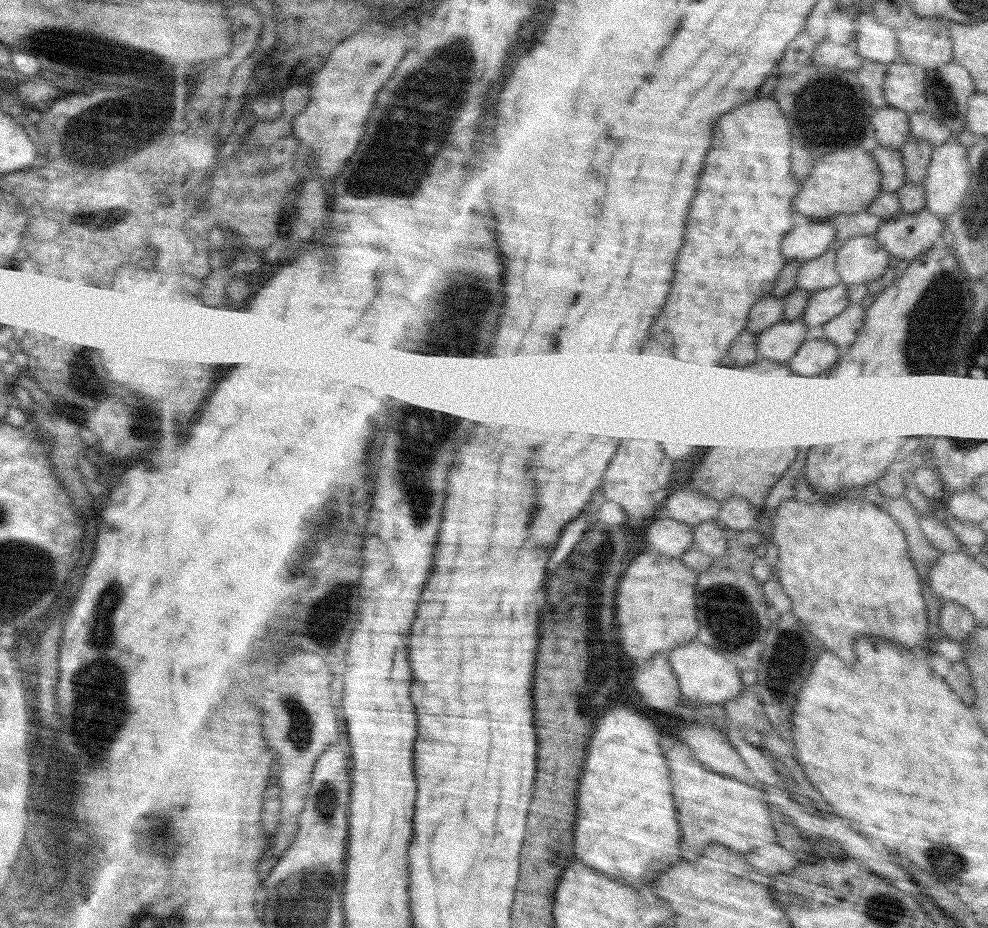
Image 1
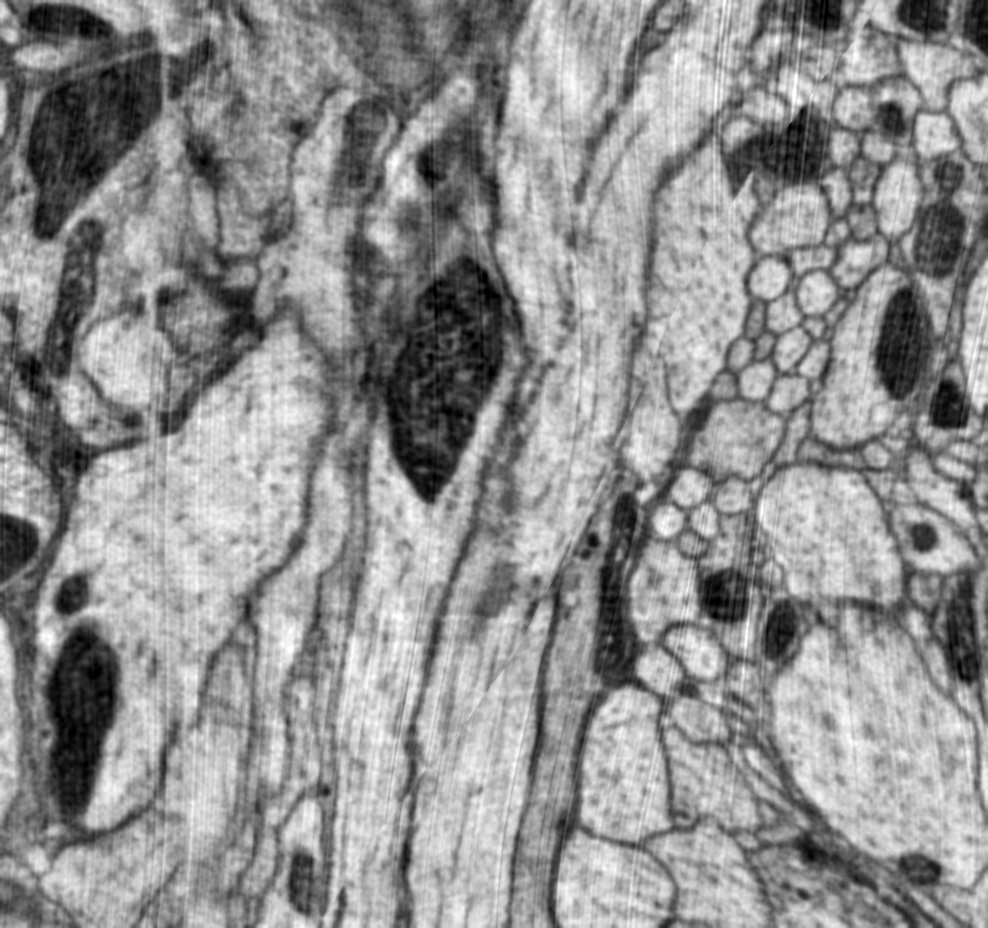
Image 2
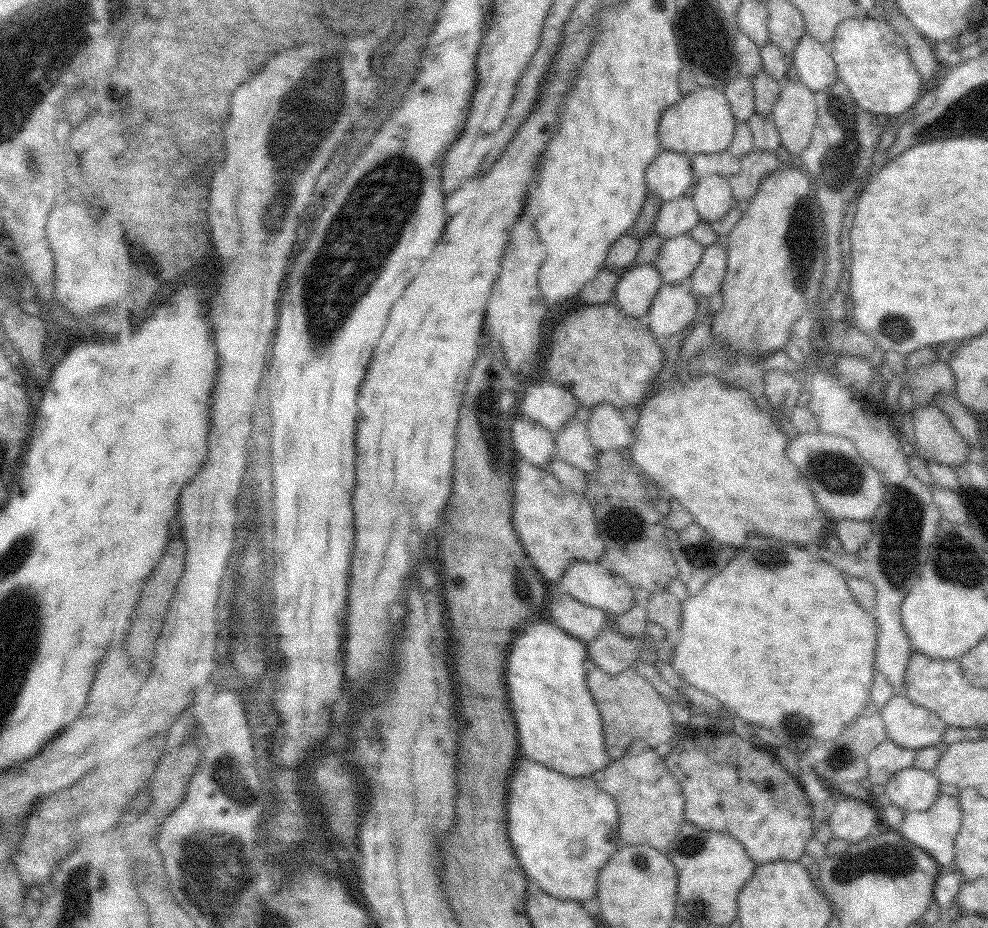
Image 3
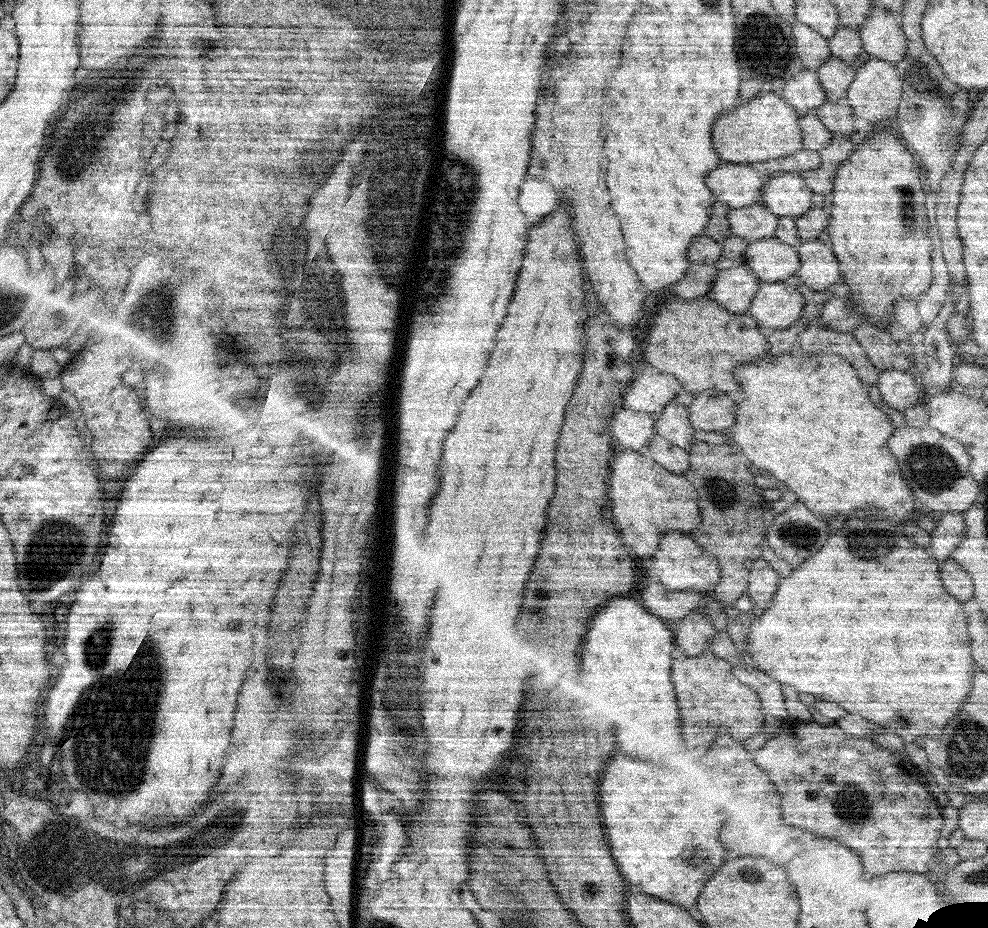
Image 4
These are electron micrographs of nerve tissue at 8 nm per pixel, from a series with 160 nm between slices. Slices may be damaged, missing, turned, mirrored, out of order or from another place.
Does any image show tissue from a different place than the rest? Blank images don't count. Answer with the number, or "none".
none

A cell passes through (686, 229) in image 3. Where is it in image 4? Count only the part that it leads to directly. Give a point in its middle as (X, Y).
(753, 224)

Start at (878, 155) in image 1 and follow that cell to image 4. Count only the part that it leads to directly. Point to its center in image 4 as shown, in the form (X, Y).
(807, 93)

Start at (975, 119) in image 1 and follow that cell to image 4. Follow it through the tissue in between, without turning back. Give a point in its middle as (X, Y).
(883, 37)

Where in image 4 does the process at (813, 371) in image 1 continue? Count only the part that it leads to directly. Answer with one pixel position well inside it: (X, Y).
(776, 306)

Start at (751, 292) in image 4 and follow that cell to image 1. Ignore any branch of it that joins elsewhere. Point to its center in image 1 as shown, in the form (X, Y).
(783, 341)

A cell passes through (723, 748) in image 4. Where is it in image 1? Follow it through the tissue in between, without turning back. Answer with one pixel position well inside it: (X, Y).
(730, 914)

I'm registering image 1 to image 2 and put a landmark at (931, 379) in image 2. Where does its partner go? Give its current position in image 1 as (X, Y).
(963, 345)

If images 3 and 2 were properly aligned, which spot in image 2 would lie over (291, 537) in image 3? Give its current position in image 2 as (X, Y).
(371, 634)

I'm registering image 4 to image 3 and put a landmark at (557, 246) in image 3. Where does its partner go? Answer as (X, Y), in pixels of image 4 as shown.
(651, 253)

